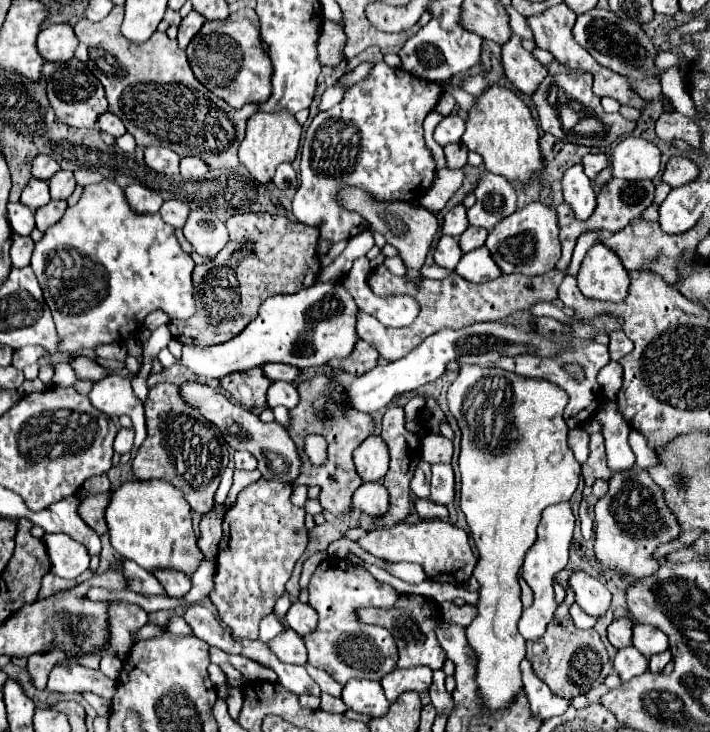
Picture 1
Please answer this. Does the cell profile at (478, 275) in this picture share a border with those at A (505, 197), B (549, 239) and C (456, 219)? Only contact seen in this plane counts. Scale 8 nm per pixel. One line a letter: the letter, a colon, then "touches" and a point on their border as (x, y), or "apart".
A: apart
B: touches (493, 259)
C: apart

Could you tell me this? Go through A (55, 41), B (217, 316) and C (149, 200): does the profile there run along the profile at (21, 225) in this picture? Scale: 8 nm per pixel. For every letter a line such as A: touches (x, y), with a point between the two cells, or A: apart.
A: apart
B: apart
C: apart

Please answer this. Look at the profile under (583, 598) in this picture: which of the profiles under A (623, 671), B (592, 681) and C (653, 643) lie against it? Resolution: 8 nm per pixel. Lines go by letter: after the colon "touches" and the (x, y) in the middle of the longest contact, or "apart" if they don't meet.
A: apart
B: touches (571, 587)
C: apart

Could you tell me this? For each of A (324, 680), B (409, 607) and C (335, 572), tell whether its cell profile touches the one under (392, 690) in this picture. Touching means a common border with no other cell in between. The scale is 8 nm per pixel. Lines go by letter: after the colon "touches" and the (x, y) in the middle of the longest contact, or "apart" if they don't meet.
A: apart
B: touches (415, 666)
C: touches (387, 673)

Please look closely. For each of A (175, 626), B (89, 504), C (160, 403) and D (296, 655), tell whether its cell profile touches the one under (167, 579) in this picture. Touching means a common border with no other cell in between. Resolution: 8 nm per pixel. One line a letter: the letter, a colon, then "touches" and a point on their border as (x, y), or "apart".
A: apart
B: touches (103, 513)
C: touches (173, 486)
D: apart

